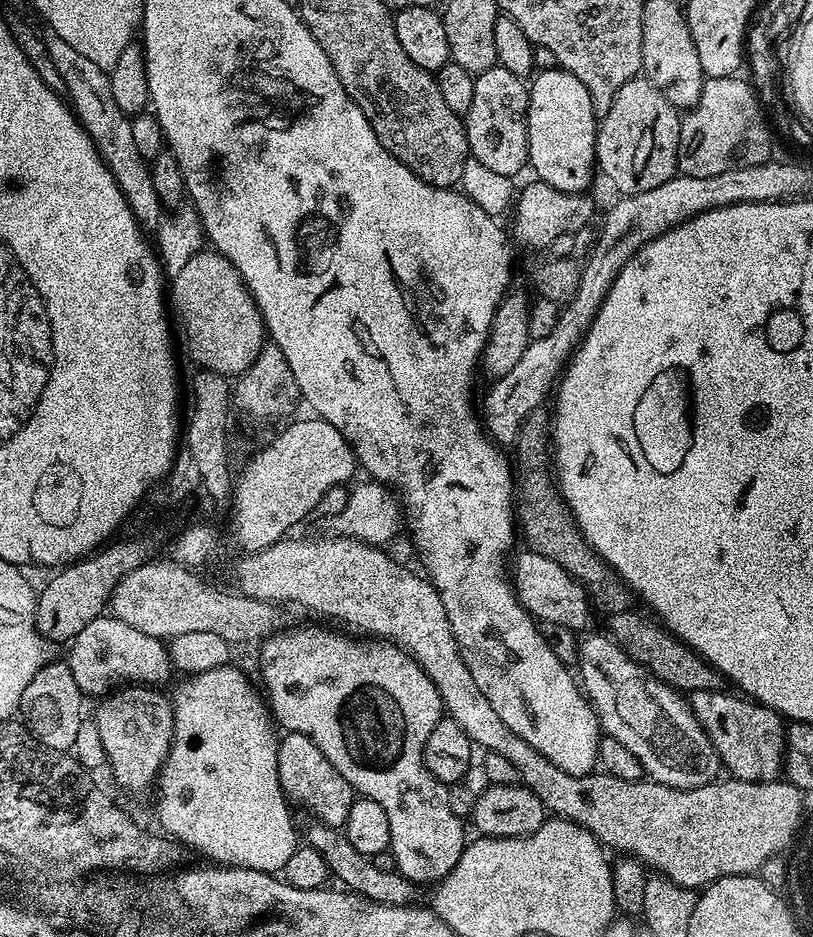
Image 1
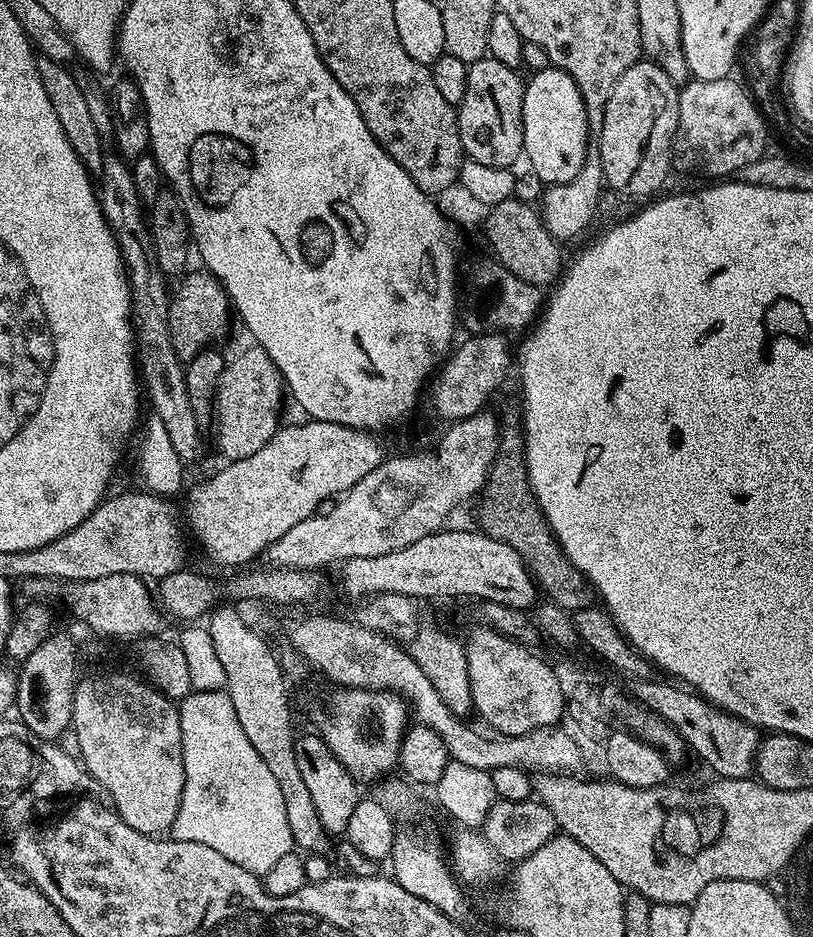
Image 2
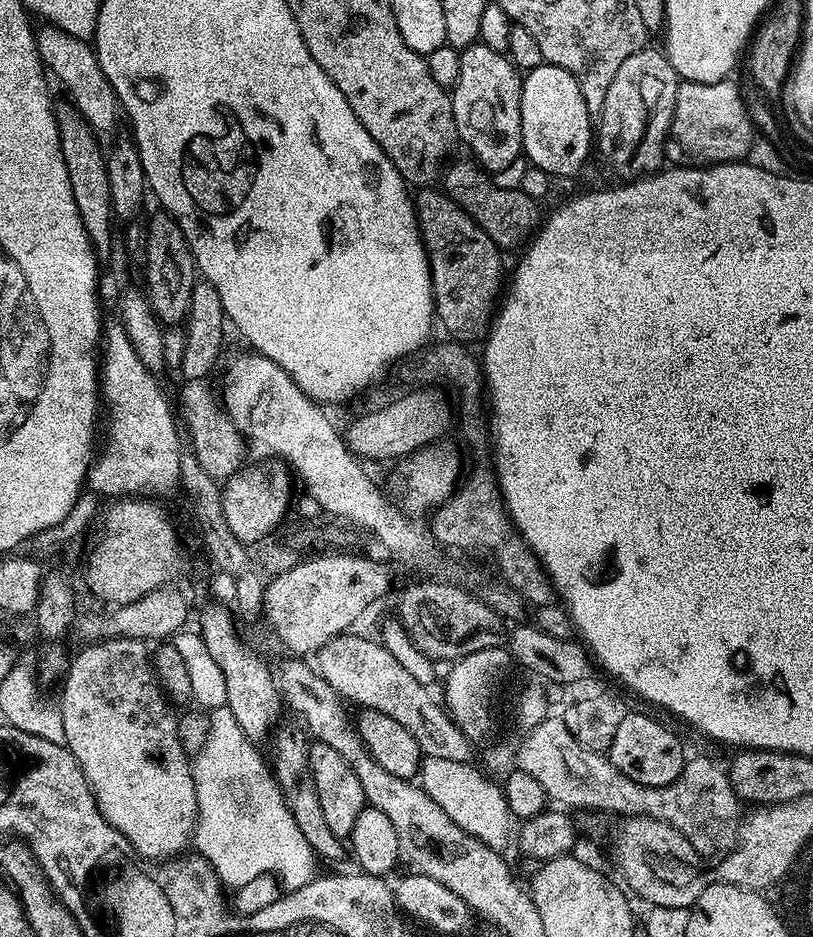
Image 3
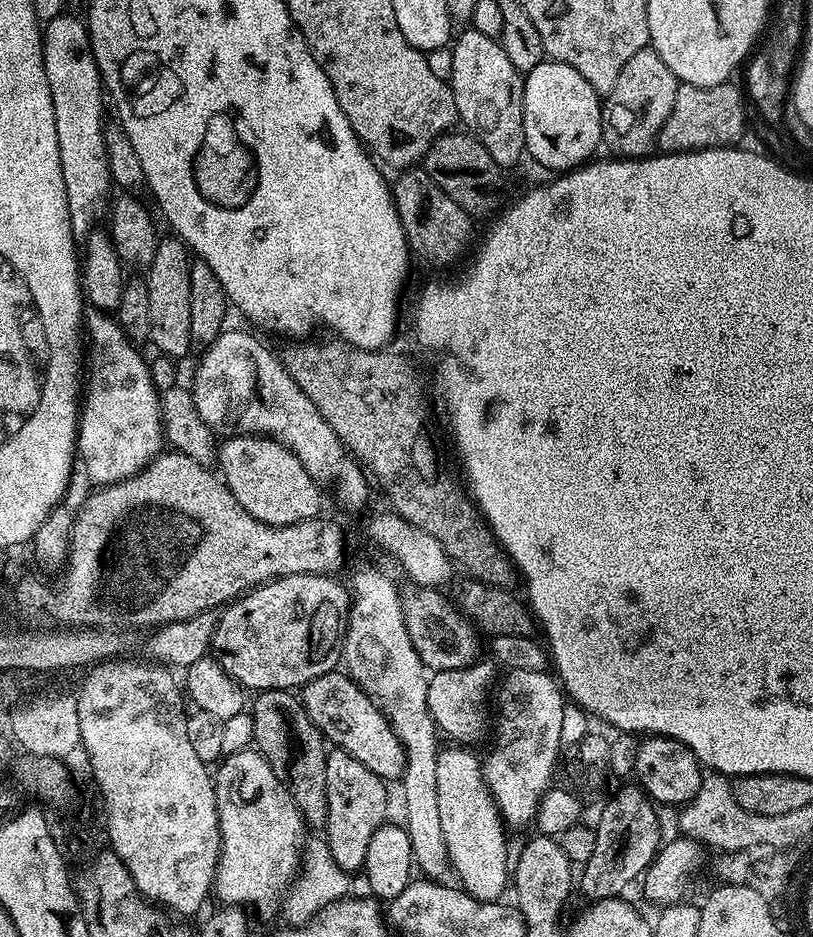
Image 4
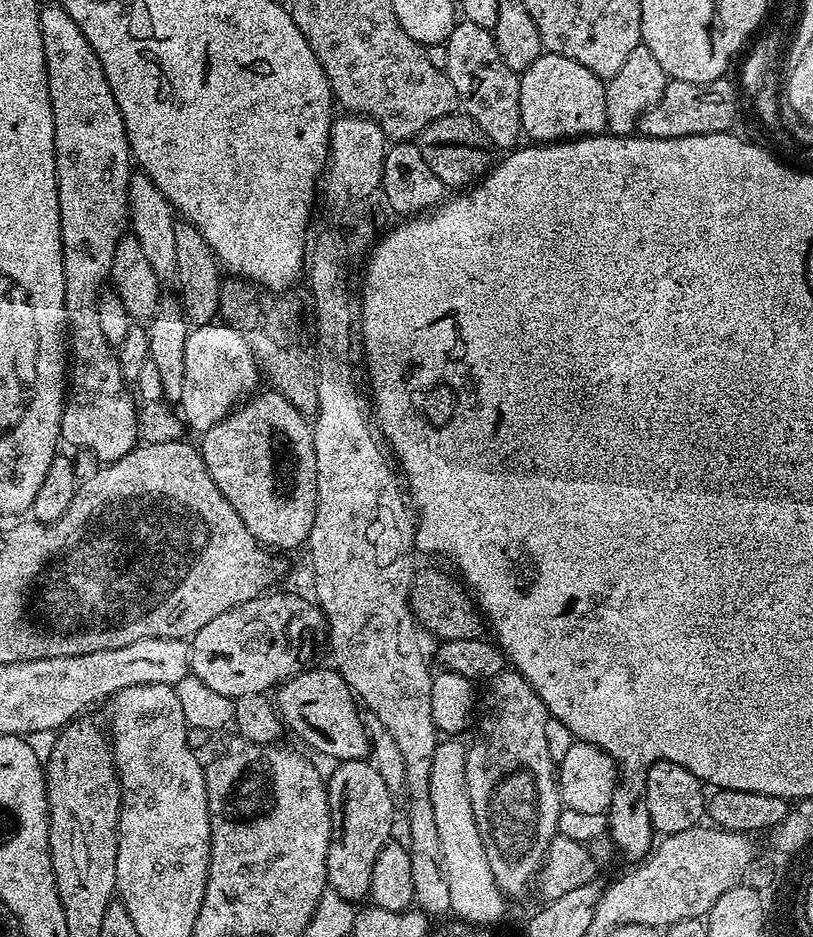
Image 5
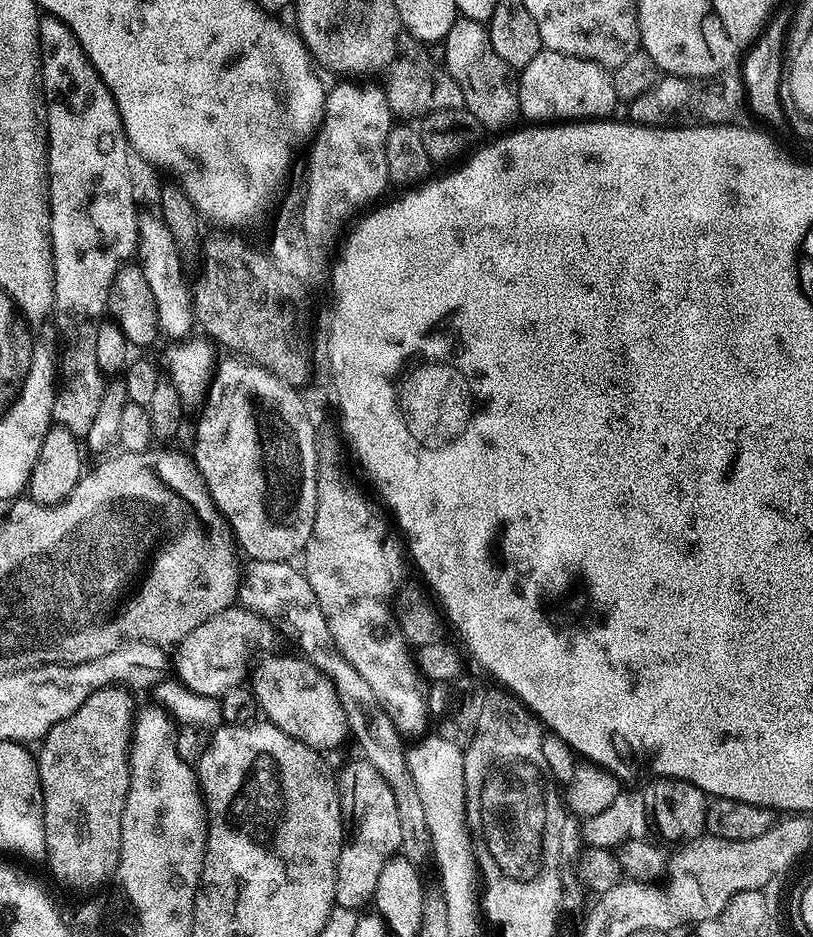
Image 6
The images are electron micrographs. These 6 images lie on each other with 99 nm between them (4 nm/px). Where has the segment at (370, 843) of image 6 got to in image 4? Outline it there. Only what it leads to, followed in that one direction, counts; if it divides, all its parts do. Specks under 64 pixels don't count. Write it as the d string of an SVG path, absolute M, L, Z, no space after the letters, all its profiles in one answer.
M332 750L324 757L326 762L326 815L324 818L323 839L328 841L328 849L338 867L349 874L356 874L364 867L366 846L370 844L370 837L374 830L385 823L388 812L389 785L380 779L378 774L366 770L358 758L350 758L350 754L339 750Z

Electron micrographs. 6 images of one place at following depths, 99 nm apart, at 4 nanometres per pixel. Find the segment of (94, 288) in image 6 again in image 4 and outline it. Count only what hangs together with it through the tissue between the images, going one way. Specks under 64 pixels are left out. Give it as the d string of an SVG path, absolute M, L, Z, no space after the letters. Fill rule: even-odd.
M61 14L55 16L52 20L45 23L42 30L43 35L43 64L46 66L47 84L51 90L51 101L54 102L54 126L58 126L58 154L62 162L62 178L66 186L66 202L70 210L70 226L72 227L72 235L76 237L77 241L84 242L88 235L97 227L96 216L105 215L106 209L110 204L110 195L108 191L114 188L114 183L111 176L110 166L108 165L106 142L104 135L106 131L106 123L104 124L104 100L106 104L106 94L103 87L103 79L100 72L97 70L96 59L93 57L91 40L88 36L87 25L80 19L80 21L69 14ZM99 310L85 311L82 328L86 333L86 387L82 392L76 425L78 460L84 463L84 472L93 480L93 485L117 484L143 470L165 447L163 420L160 417L161 393L150 378L149 361L140 357L141 349L128 340L111 315Z

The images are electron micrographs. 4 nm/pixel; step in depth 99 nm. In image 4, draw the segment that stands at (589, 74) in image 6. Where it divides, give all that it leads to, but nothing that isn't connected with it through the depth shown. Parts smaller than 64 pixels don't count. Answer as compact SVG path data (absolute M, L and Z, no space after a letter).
M545 59L524 76L524 147L527 155L533 156L544 168L553 168L553 173L563 174L582 164L589 163L597 155L596 147L602 144L602 98L574 70L557 60Z

